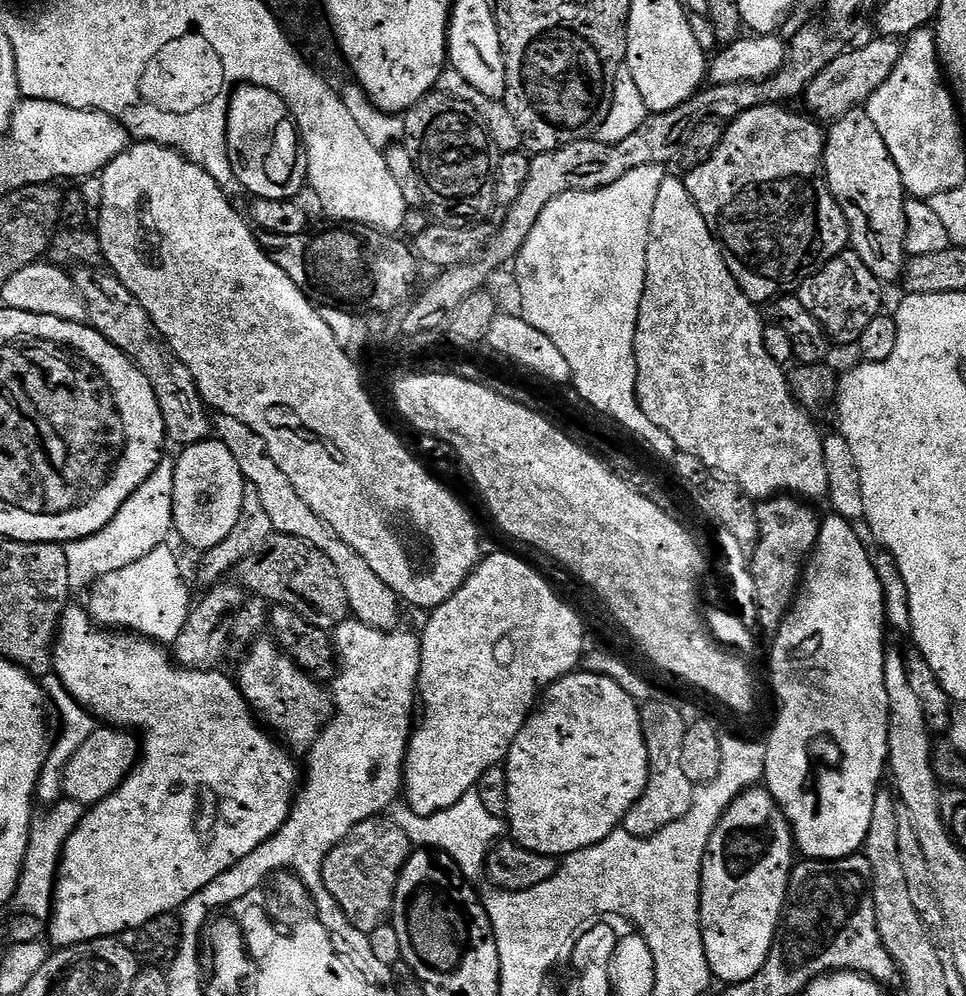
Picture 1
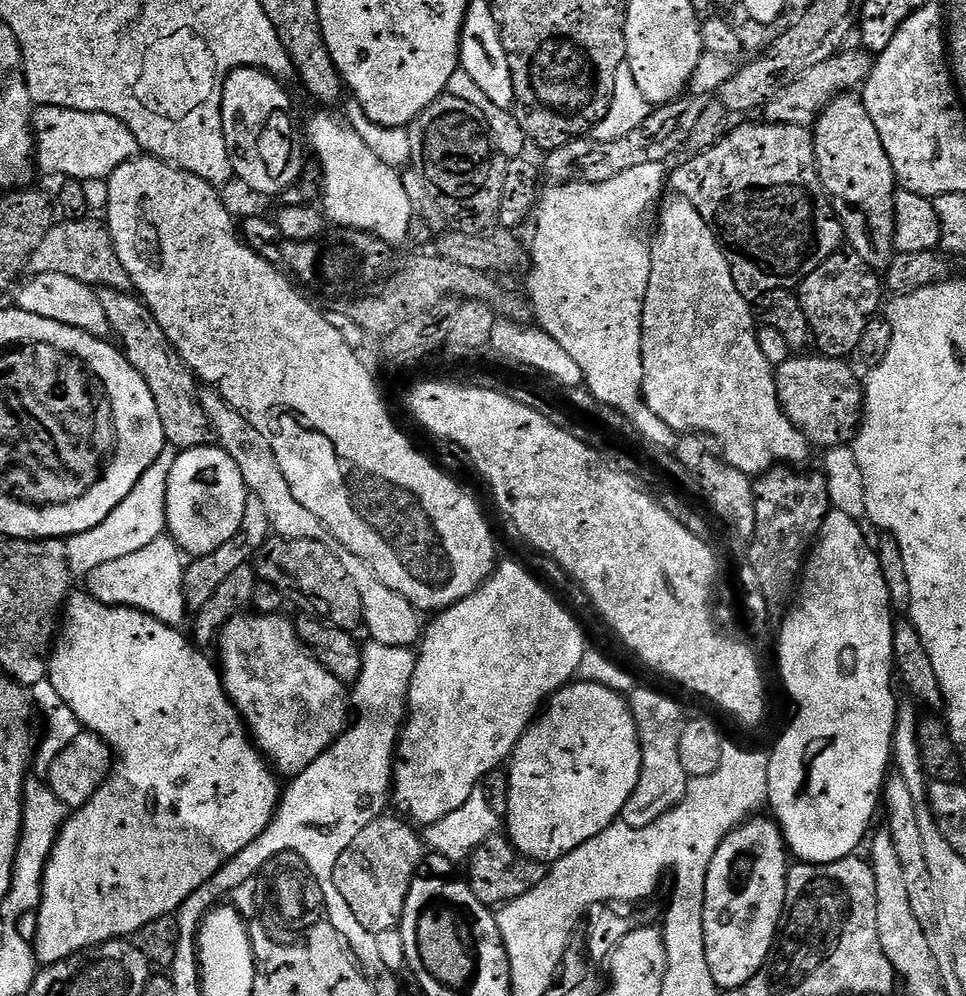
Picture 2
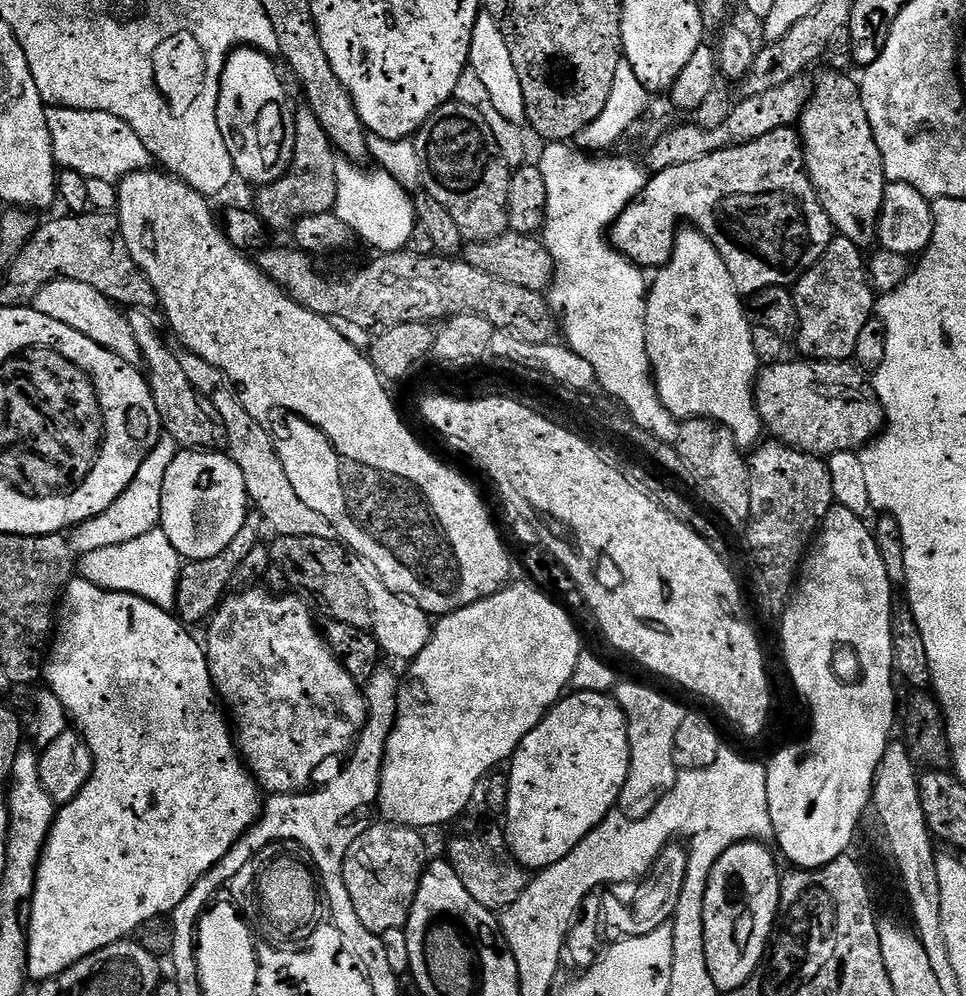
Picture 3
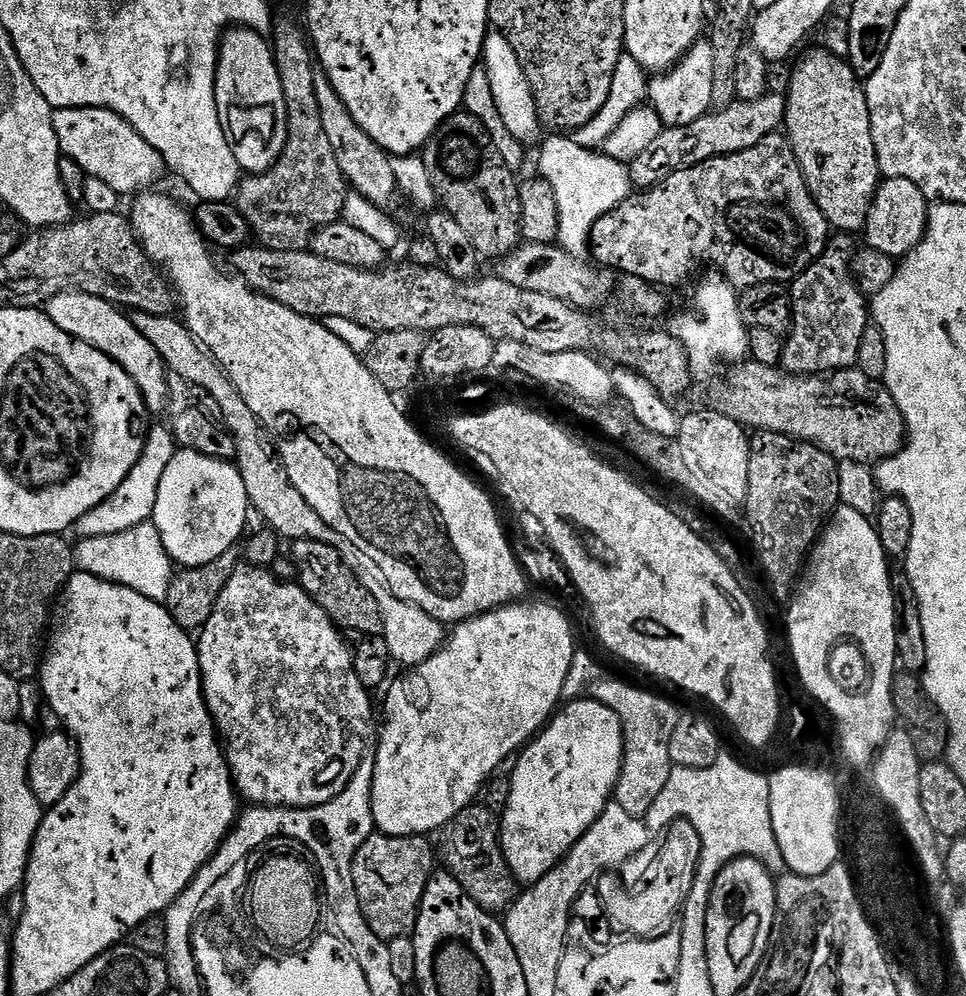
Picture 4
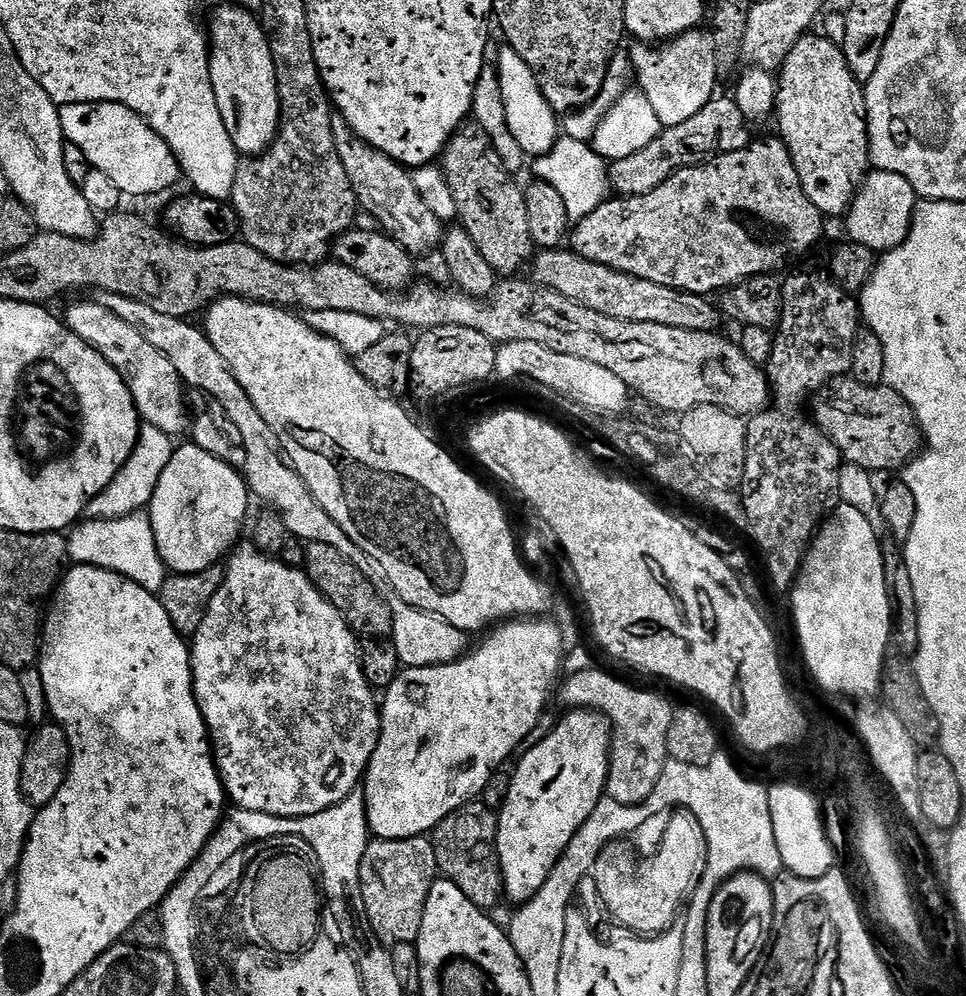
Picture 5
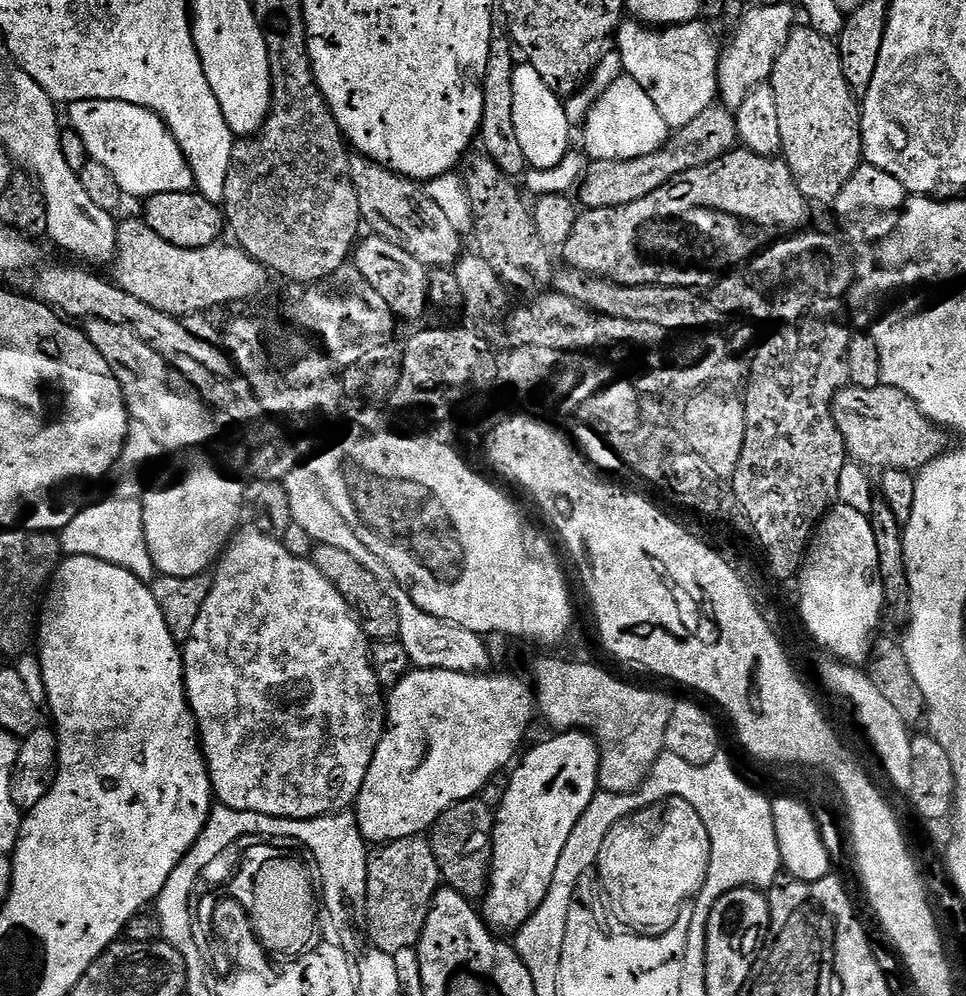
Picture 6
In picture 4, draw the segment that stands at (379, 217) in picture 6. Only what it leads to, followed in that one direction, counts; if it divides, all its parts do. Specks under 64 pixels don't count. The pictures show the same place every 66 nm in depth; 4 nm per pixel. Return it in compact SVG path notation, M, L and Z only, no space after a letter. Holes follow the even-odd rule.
M318 72L314 78L314 90L318 99L318 110L321 111L322 127L325 128L326 138L330 141L330 148L335 152L338 168L342 170L344 179L351 189L371 204L388 206L397 197L398 189L394 180L394 170L390 167L391 157L384 148L376 142L360 126L353 115L342 102L327 75Z

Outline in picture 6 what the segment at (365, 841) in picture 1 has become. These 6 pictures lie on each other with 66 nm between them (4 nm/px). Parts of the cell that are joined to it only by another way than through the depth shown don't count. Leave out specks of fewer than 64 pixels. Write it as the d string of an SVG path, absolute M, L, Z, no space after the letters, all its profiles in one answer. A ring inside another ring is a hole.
M423 835L394 840L377 847L368 858L368 936L383 952L416 948L432 909L432 900L440 891L440 867L431 843Z

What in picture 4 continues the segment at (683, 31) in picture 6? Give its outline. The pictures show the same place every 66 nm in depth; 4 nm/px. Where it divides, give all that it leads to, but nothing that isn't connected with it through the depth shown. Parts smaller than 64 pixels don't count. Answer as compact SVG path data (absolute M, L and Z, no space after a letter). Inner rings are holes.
M701 38L671 68L653 75L647 81L647 103L656 111L659 123L669 128L690 126L712 108L712 42Z

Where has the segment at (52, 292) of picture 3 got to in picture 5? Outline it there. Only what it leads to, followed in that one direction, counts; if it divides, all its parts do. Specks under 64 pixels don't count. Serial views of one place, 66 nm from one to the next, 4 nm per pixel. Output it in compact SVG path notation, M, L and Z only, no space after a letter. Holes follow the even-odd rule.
M92 299L70 305L66 323L68 329L78 334L82 342L86 342L86 346L98 350L98 354L102 354L102 358L106 358L106 362L110 362L118 374L122 374L143 423L158 426L158 430L173 438L179 438L183 432L185 435L189 431L190 417L188 418L188 408L184 405L186 388L178 370L174 370L170 358L154 350L154 346L150 346L150 342L146 342L146 338L142 338L142 334L138 334L130 322L118 318L118 314L111 313Z

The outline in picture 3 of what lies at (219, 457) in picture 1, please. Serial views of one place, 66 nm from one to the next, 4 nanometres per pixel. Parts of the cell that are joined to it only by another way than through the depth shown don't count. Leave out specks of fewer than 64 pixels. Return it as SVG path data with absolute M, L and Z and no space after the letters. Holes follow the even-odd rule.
M177 451L174 462L166 470L166 482L162 482L162 510L160 511L159 528L170 538L170 546L178 550L185 561L209 560L238 538L238 530L242 530L244 519L250 511L250 501L246 482L242 478L242 470L232 461L232 457L223 451Z

